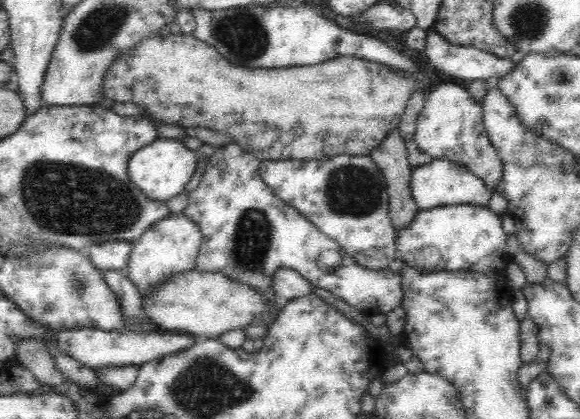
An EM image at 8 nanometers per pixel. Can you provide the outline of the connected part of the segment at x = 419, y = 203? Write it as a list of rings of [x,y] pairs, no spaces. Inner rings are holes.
[[[432,159],[429,163],[414,168],[410,191],[418,210],[428,210],[448,205],[476,205],[488,207],[492,191],[485,183],[458,163],[446,159]]]

